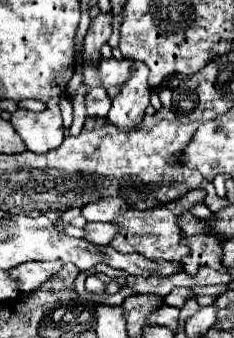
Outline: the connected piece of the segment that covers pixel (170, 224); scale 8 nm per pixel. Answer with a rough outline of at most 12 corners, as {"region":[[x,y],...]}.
{"region":[[189,191],[181,205],[127,209],[115,217],[111,247],[149,259],[181,261],[177,215],[203,201]]}

